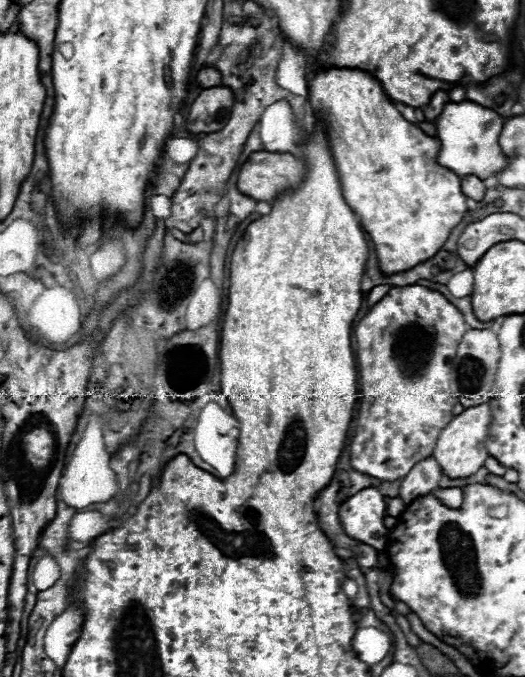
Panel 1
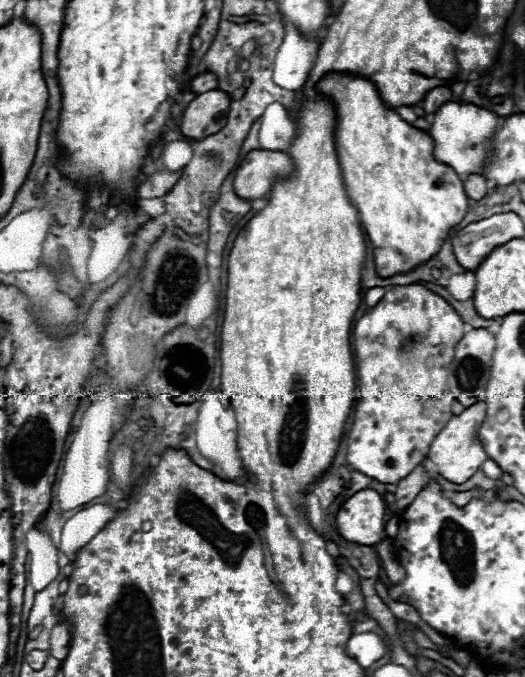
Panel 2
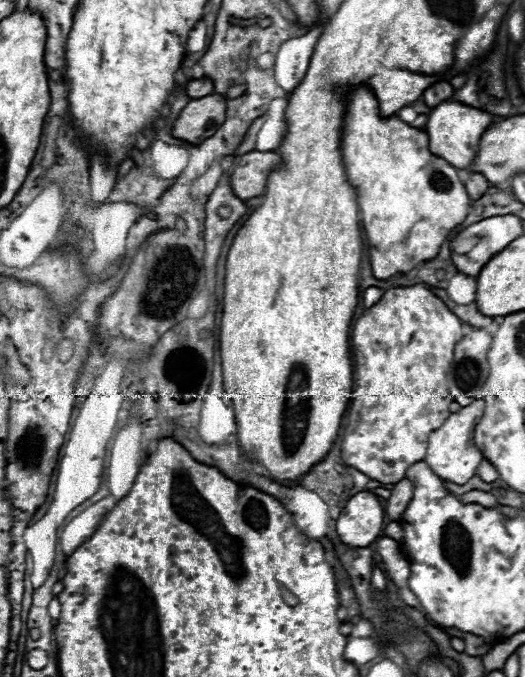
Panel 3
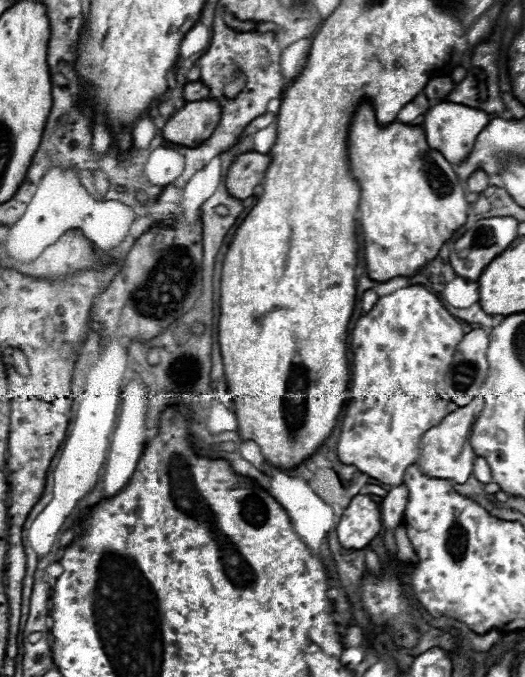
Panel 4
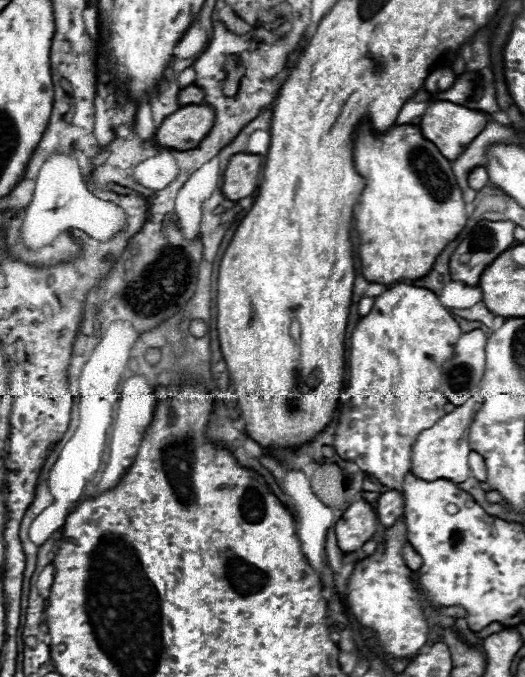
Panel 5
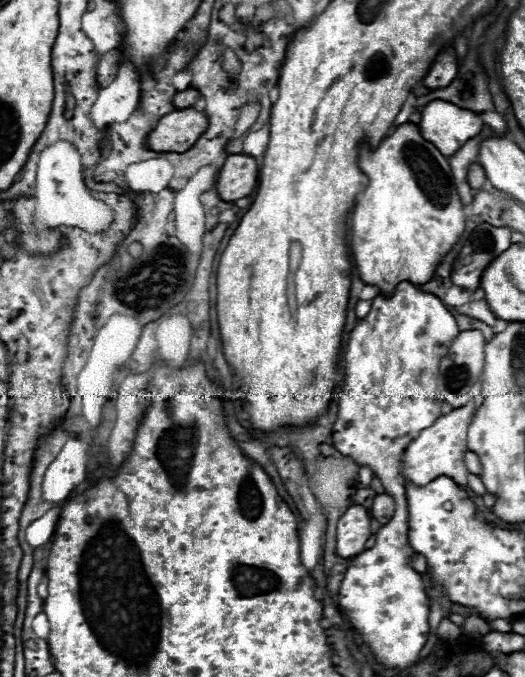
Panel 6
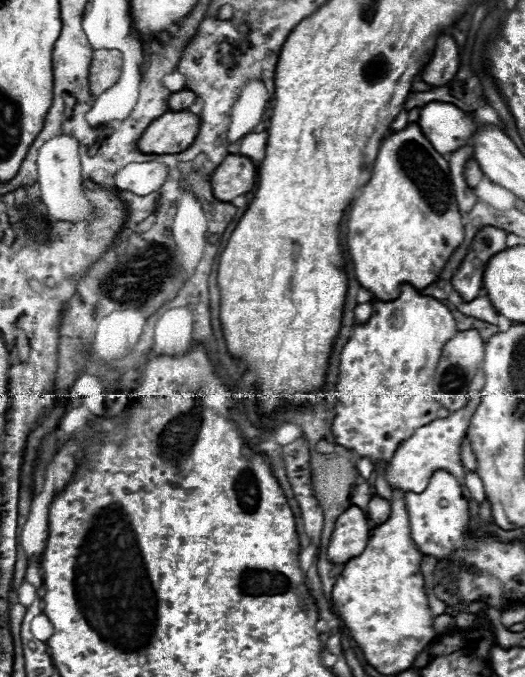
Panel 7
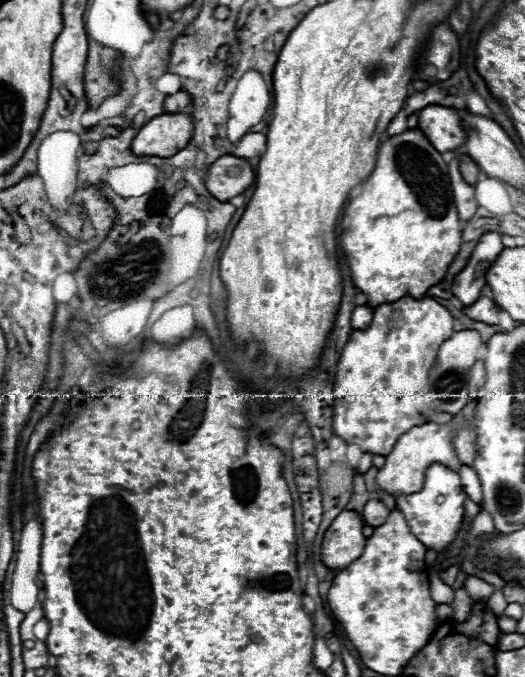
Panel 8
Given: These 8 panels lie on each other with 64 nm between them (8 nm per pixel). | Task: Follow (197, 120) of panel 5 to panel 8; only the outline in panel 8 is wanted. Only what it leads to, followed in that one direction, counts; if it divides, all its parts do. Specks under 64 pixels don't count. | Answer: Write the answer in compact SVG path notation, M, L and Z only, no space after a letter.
M160 114L140 128L132 142L132 152L138 156L172 156L186 148L194 132L190 114Z

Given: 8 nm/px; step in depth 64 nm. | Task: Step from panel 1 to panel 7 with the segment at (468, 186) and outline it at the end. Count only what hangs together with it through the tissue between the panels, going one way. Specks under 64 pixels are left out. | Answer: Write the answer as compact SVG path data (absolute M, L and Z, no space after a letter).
M468 160L466 162L466 168L464 168L464 176L466 176L468 186L470 188L476 188L480 184L480 180L482 180L484 174L482 174L482 170L480 170L480 166L478 166L476 160Z

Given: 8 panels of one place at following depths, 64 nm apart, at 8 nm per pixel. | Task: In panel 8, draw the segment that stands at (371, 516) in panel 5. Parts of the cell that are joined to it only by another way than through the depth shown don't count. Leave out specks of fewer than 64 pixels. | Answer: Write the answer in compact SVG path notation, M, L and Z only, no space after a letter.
M356 510L340 512L324 536L322 562L332 570L342 570L354 562L366 546L362 528L364 520Z

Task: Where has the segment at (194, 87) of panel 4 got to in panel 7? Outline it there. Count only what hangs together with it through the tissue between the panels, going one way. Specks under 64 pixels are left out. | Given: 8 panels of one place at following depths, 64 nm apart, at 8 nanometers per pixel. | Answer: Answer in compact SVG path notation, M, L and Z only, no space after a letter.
M180 90L180 92L174 92L174 94L170 96L168 106L170 106L170 110L180 112L180 110L190 108L194 102L196 102L196 94L194 94L194 92L190 92L190 90Z

